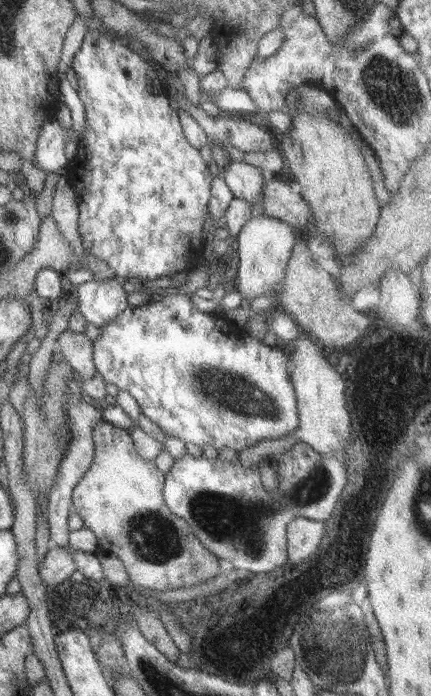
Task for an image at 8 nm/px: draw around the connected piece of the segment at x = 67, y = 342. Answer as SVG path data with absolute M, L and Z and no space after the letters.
M65 330L58 335L57 345L60 348L64 360L70 364L74 372L82 376L82 380L94 378L95 369L92 352L94 341L84 333Z

